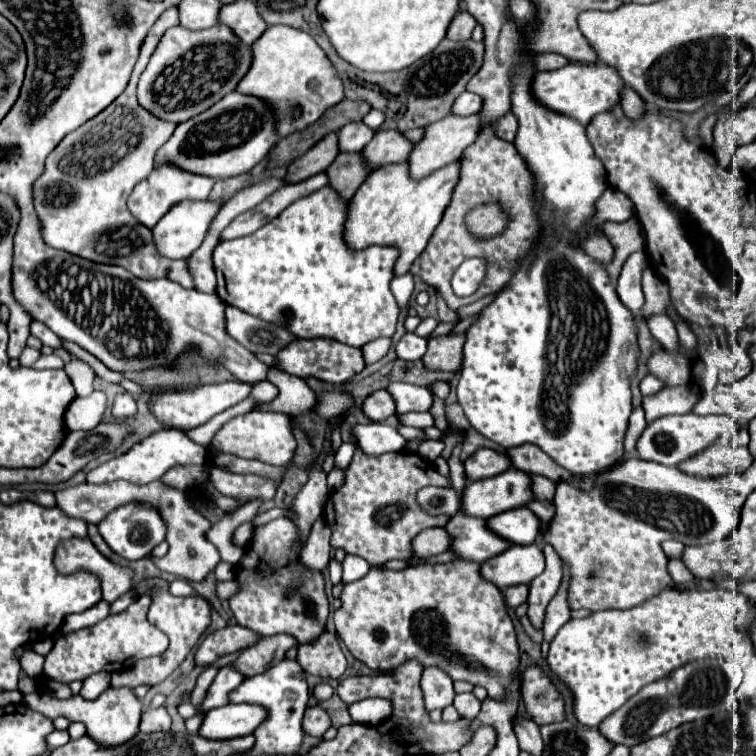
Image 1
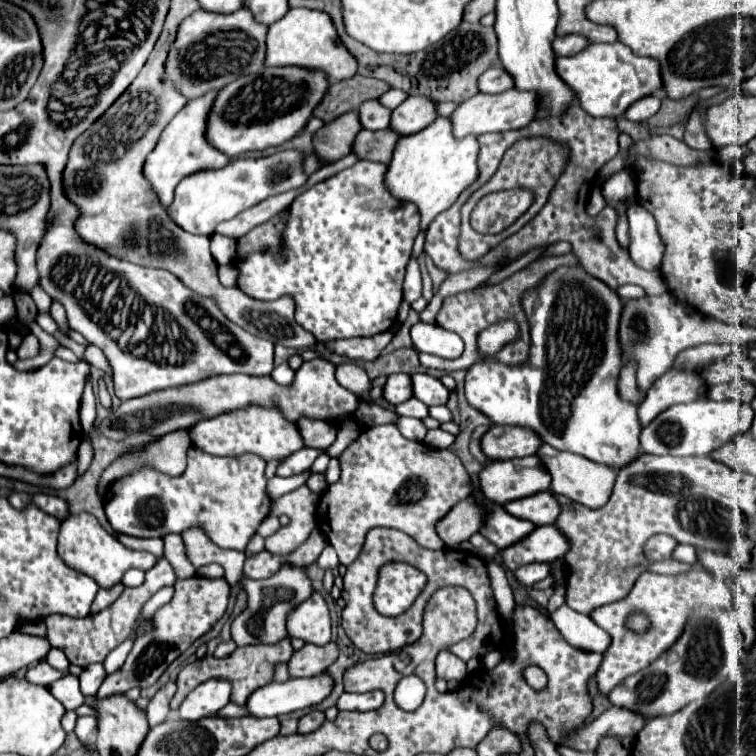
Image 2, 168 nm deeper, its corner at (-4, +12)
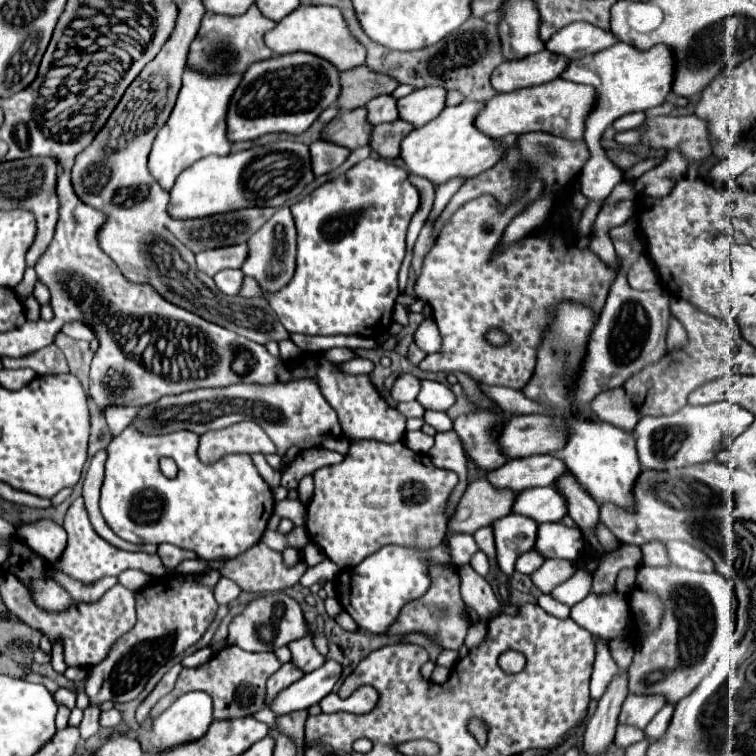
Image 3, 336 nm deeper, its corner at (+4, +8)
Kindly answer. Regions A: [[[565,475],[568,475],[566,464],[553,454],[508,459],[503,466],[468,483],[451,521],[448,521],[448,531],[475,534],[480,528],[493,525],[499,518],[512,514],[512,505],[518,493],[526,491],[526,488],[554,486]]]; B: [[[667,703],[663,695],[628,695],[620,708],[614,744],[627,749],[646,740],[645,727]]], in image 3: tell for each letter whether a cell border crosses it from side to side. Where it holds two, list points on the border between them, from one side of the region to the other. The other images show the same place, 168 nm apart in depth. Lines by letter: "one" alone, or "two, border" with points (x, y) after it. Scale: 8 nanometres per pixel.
A: two, border (485, 476), (493, 485), (513, 490), (516, 494)
B: two, border (618, 723), (627, 723), (639, 727), (643, 731)

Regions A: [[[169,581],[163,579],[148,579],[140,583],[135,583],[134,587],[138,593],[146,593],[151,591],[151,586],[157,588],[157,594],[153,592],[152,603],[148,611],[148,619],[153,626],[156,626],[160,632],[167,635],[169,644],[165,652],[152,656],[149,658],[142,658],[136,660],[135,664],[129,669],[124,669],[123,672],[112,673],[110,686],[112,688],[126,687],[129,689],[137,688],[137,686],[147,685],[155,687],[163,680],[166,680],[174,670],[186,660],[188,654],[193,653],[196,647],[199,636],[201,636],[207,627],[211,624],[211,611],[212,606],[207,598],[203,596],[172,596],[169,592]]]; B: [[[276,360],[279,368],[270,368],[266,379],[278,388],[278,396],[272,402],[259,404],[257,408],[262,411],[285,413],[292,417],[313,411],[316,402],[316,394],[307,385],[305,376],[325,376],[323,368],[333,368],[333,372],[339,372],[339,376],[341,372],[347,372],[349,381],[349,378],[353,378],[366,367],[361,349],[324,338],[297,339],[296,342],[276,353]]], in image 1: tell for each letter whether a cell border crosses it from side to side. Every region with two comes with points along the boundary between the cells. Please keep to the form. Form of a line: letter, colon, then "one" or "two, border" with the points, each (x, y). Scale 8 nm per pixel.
A: one
B: two, border (279, 369), (292, 373), (304, 379)

